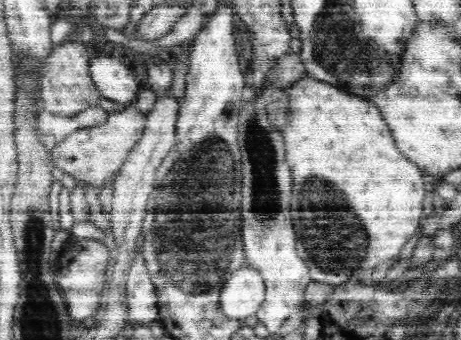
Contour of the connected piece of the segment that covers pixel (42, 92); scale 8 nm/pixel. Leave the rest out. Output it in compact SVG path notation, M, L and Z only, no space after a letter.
M69 41L54 46L48 57L46 76L40 81L39 98L42 108L61 116L75 115L86 108L96 107L102 97L91 76L91 60L83 42Z

